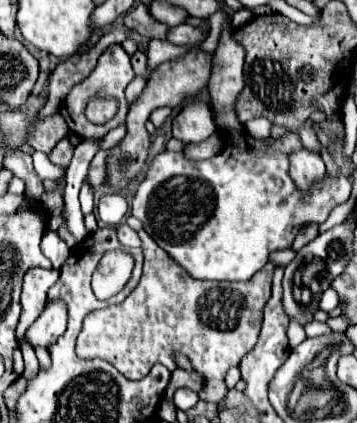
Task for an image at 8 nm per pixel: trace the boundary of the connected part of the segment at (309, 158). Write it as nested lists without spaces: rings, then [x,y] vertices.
[[[300,149],[290,153],[290,177],[296,181],[298,187],[308,189],[316,179],[324,177],[326,167],[318,153],[310,149]]]

